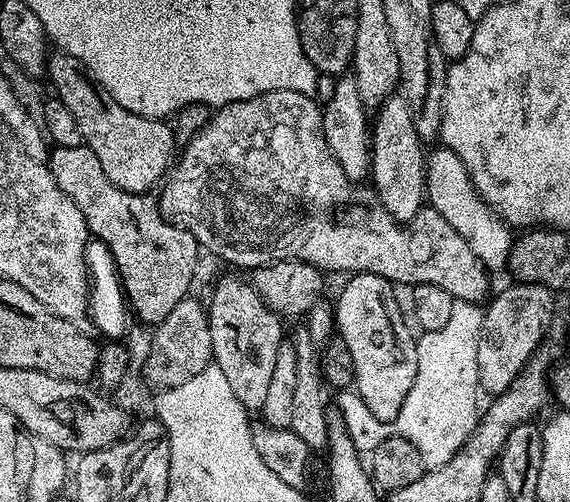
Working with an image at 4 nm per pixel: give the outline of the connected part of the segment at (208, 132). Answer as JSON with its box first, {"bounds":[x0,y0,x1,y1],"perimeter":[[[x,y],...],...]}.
{"bounds":[157,89,491,302],"perimeter":[[[282,89],[279,93],[265,93],[263,97],[253,97],[247,101],[223,105],[192,140],[185,142],[183,149],[186,150],[183,153],[181,150],[172,172],[165,178],[164,184],[161,186],[161,189],[163,188],[162,197],[157,198],[158,208],[161,209],[163,217],[171,225],[179,225],[181,229],[187,229],[205,252],[207,249],[208,252],[215,253],[220,260],[227,261],[230,265],[239,265],[242,269],[253,271],[262,265],[271,265],[277,261],[303,261],[323,271],[331,269],[334,273],[346,273],[345,275],[375,273],[398,287],[401,285],[444,287],[444,291],[448,291],[459,302],[478,301],[490,289],[491,274],[482,265],[481,259],[474,254],[472,247],[468,247],[468,243],[464,243],[464,239],[460,239],[460,235],[456,235],[456,231],[452,231],[452,227],[449,225],[448,219],[444,219],[444,215],[438,214],[436,210],[429,207],[423,207],[414,216],[414,220],[409,222],[408,227],[403,227],[382,206],[378,194],[374,192],[373,188],[356,187],[355,182],[350,181],[348,175],[344,175],[344,167],[340,167],[340,163],[334,158],[324,139],[322,109],[313,96]]]}

